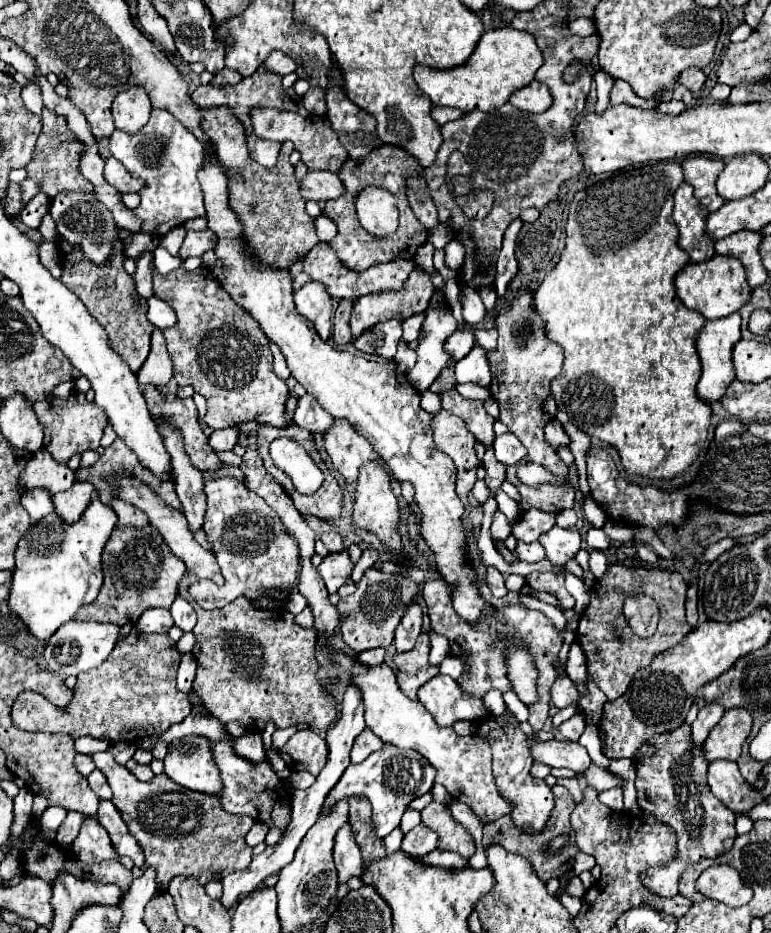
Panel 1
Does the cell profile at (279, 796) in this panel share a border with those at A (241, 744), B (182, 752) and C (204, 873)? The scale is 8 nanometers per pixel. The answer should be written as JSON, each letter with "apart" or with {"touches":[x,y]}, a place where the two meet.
{"A":{"touches":[245,757]},"B":{"touches":[216,766]},"C":{"touches":[233,813]}}

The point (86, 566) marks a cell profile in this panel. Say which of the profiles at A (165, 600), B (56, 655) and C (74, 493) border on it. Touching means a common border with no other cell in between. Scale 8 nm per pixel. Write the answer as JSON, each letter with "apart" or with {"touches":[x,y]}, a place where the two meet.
{"A":{"touches":[101,561]},"B":{"touches":[58,629]},"C":{"touches":[81,515]}}

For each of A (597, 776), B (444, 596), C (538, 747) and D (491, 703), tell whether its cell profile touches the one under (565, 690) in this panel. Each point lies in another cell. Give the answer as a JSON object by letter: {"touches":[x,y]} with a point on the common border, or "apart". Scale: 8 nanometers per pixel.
{"A":"apart","B":{"touches":[551,688]},"C":"apart","D":"apart"}

